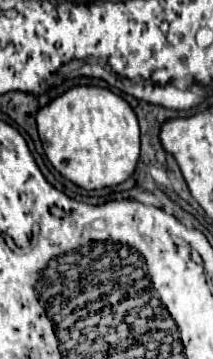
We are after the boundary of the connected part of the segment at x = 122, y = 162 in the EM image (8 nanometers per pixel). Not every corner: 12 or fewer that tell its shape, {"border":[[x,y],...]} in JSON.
{"border":[[77,85],[37,111],[53,167],[119,185],[139,125],[111,89]]}

